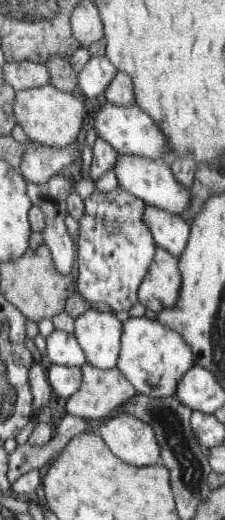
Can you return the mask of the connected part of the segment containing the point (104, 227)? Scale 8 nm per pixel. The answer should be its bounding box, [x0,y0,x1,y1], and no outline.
[76,186,157,312]

